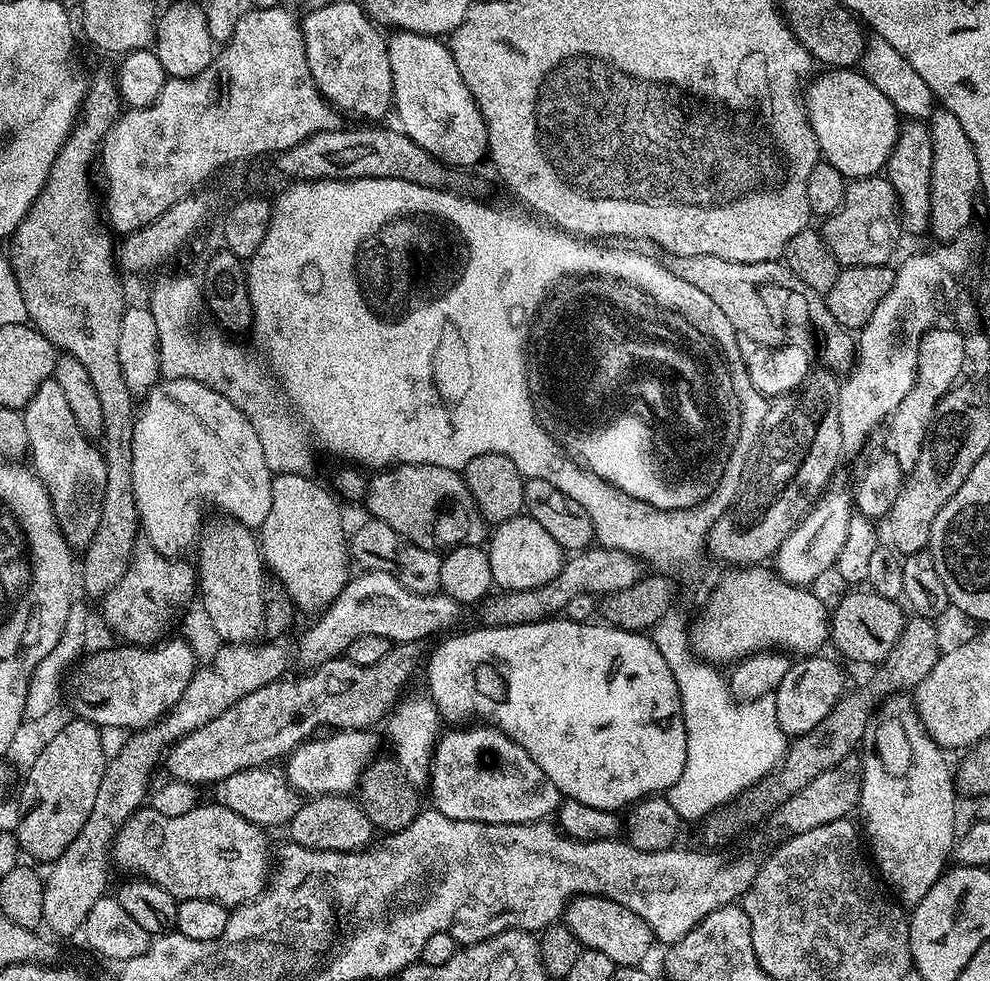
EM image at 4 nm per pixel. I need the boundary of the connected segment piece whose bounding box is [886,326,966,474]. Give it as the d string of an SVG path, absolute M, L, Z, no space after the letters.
M937 326L928 331L920 340L915 385L895 407L886 426L890 438L888 446L891 454L894 458L898 458L898 466L906 474L918 466L918 458L922 455L922 446L928 437L937 403L959 381L958 376L965 360L964 336L952 328Z

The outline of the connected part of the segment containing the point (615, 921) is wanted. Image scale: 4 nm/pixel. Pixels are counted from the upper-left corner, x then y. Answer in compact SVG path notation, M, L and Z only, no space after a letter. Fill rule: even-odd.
M573 896L565 908L562 924L572 932L574 938L590 950L602 950L606 958L616 965L643 965L648 951L654 945L654 937L650 926L638 914L634 914L626 906L618 906L618 902L607 900L604 896Z

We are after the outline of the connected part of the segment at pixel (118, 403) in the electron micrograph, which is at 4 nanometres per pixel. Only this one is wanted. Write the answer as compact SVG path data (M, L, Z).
M111 75L100 76L97 80L95 77L88 85L88 93L84 96L84 104L76 117L72 133L66 138L62 150L58 150L58 158L54 158L54 166L50 166L50 174L38 198L10 238L12 269L22 290L22 298L26 302L31 326L39 329L61 353L78 358L78 362L86 366L86 374L90 374L90 382L94 385L98 402L102 405L102 451L106 462L106 490L96 533L82 554L84 588L97 598L103 598L110 590L114 590L114 586L118 586L118 582L122 582L128 572L128 563L132 561L132 552L136 548L138 533L141 531L140 515L134 502L132 485L132 434L138 408L130 386L126 386L126 378L122 378L122 366L118 366L118 333L122 330L122 314L126 307L124 284L120 281L118 252L114 247L114 240L112 244L113 233L106 227L101 209L97 205L96 209L88 197L88 171L97 163L100 146L120 115L122 101L120 91L116 89L115 79Z

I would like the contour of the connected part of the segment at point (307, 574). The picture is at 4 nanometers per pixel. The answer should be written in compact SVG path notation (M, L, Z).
M296 470L273 475L270 514L259 526L258 539L267 571L282 582L293 605L299 611L320 614L334 603L350 579L350 540L346 532L344 536L337 497L304 475L308 474Z

